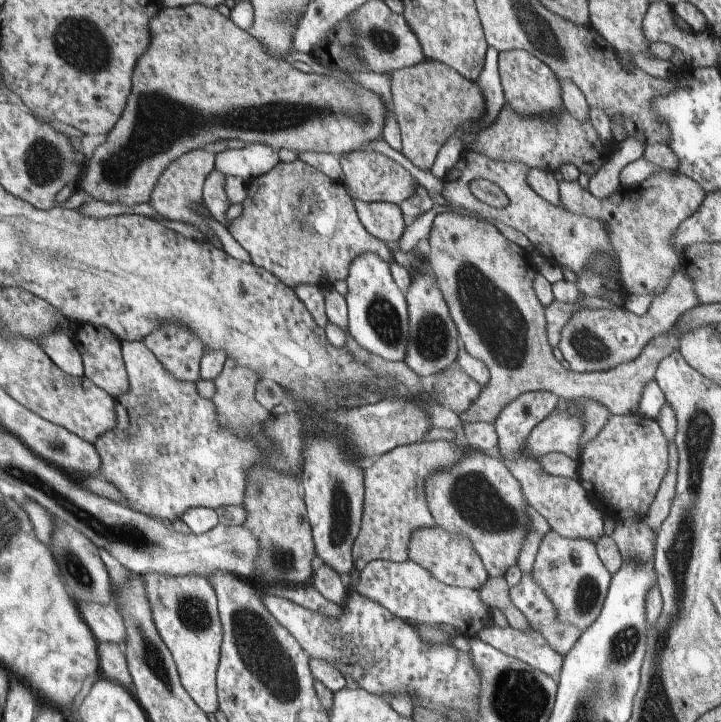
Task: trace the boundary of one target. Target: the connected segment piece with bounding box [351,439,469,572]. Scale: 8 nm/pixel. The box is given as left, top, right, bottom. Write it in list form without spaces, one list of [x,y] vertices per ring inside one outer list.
[[[454,439],[452,441],[435,440],[433,442],[420,440],[415,443],[397,446],[362,466],[364,486],[362,514],[360,515],[359,531],[351,550],[353,570],[355,572],[360,572],[370,561],[376,559],[390,561],[391,563],[401,563],[407,560],[406,547],[410,535],[415,529],[435,525],[424,502],[425,478],[438,469],[452,467],[465,447],[469,446],[461,439]]]

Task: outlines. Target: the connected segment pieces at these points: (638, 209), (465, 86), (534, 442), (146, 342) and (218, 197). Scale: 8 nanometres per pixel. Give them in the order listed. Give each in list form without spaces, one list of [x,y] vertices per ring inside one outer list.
[[[661,170],[658,174],[639,182],[637,185],[629,187],[619,185],[616,192],[604,200],[598,200],[591,196],[587,190],[580,188],[577,181],[562,181],[558,185],[558,198],[563,209],[575,214],[593,215],[608,226],[608,236],[613,249],[616,250],[620,282],[627,294],[634,295],[653,293],[656,296],[664,292],[671,272],[680,263],[679,258],[675,257],[674,250],[671,251],[668,246],[668,238],[675,235],[676,227],[685,218],[697,211],[699,204],[704,200],[704,196],[700,187],[693,180],[667,170]]]
[[[425,59],[410,67],[393,70],[387,75],[391,87],[393,114],[401,134],[401,153],[419,169],[430,170],[438,150],[460,124],[478,122],[484,118],[484,101],[474,82],[466,80],[453,68],[441,62]]]
[[[554,410],[529,432],[522,455],[539,460],[548,452],[561,452],[578,461],[584,416]]]
[[[161,321],[141,342],[176,380],[200,380],[200,359],[207,349],[184,325]]]
[[[213,166],[213,169],[206,174],[202,185],[202,204],[206,207],[208,216],[225,229],[232,224],[231,220],[227,220],[225,216],[230,206],[224,190],[226,176]]]

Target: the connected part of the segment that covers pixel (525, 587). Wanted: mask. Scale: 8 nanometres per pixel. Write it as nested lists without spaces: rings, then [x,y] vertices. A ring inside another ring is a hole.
[[[530,571],[521,573],[518,584],[507,589],[508,598],[511,606],[520,613],[526,622],[543,638],[543,641],[562,658],[565,657],[573,644],[579,639],[583,630],[567,622],[556,620],[556,609],[547,594],[540,588],[539,584],[535,583]]]

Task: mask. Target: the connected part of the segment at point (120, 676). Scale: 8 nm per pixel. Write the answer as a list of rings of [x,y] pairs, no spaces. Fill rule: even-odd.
[[[97,643],[100,676],[117,682],[132,693],[132,681],[121,646],[114,643]]]

